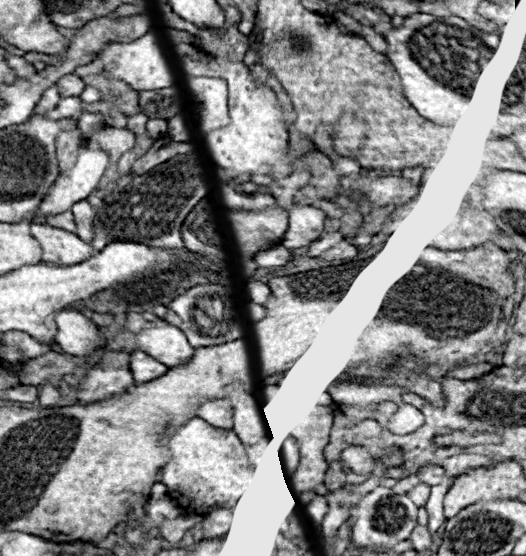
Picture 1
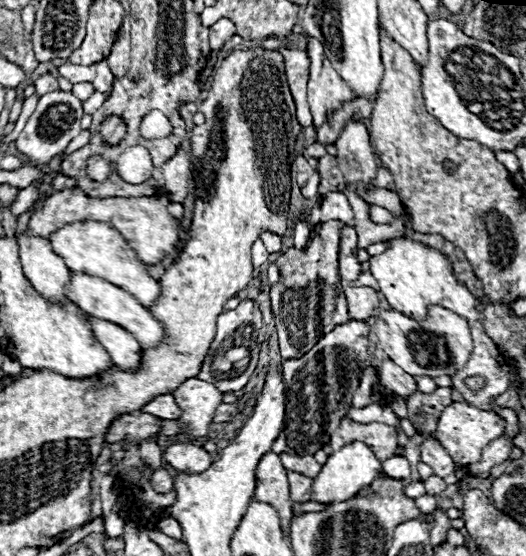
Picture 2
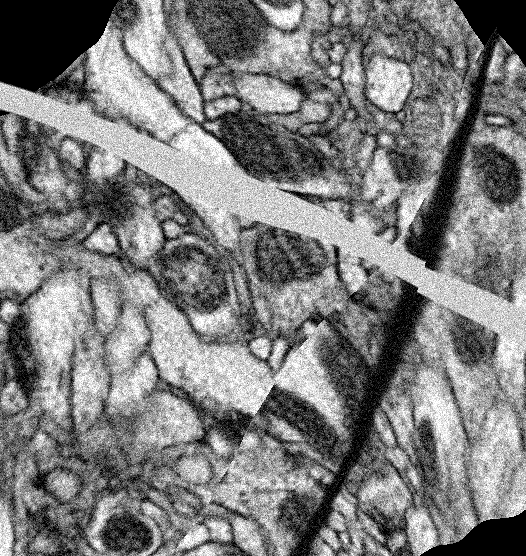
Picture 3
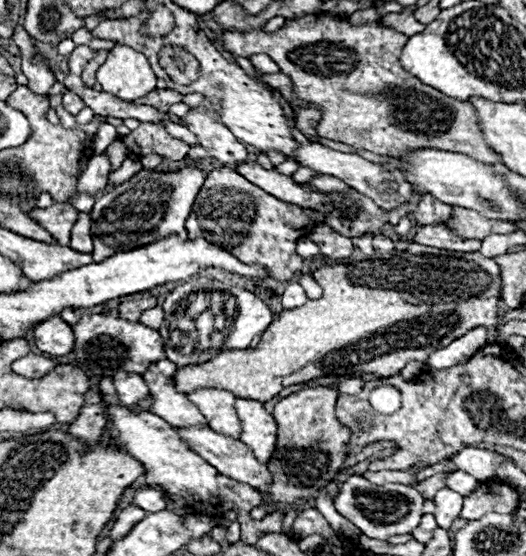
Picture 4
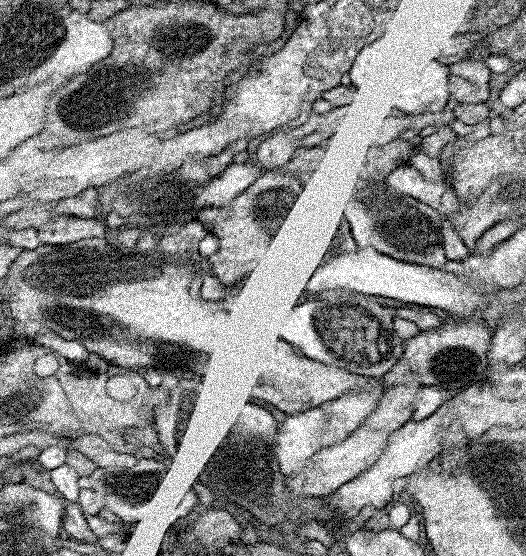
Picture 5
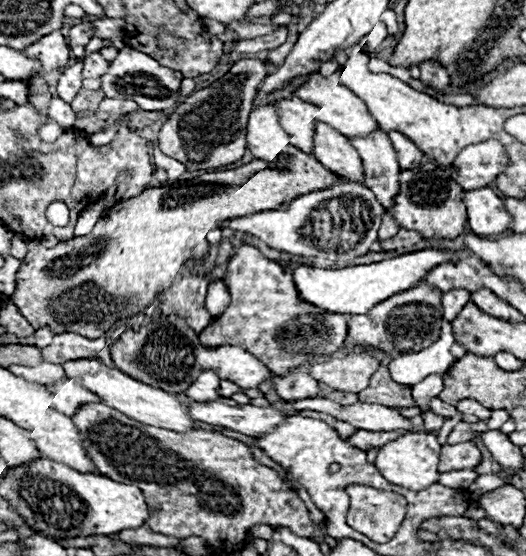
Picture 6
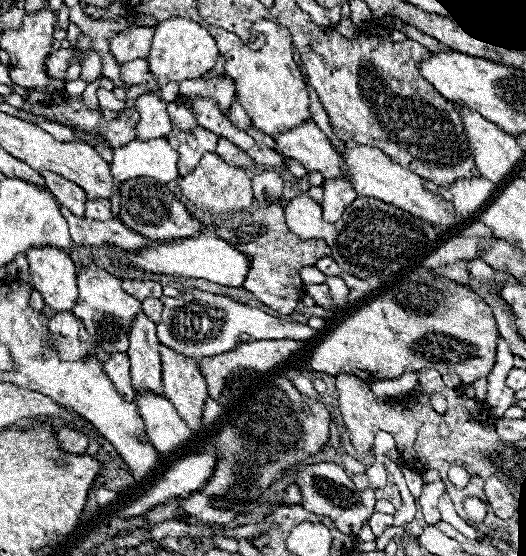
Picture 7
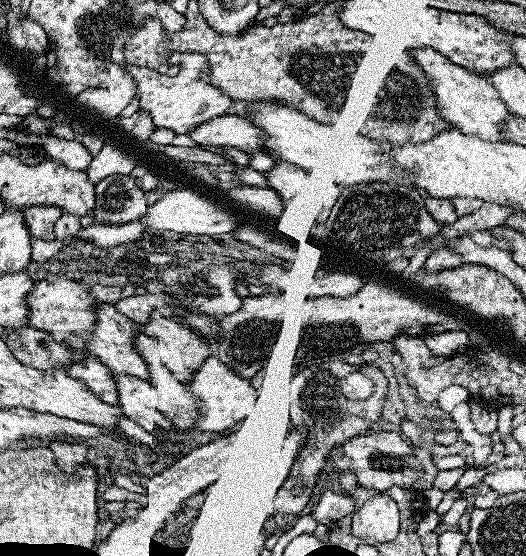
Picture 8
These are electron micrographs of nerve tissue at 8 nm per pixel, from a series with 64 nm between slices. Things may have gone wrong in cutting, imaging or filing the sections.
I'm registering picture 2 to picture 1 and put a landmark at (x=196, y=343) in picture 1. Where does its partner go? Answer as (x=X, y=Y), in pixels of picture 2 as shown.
(x=204, y=374)

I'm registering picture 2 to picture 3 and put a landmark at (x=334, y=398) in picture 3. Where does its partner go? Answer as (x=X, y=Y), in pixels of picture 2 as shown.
(x=250, y=149)

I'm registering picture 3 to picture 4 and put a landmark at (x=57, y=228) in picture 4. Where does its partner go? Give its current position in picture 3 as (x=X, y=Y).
(x=212, y=84)

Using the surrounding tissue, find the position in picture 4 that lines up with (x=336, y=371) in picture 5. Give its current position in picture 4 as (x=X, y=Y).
(x=219, y=363)

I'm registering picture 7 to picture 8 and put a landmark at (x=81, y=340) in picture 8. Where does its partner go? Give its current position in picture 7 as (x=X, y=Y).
(x=113, y=335)

